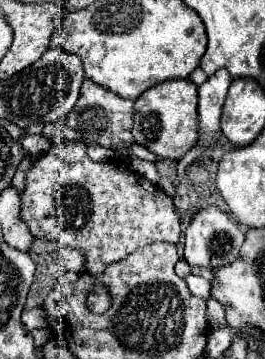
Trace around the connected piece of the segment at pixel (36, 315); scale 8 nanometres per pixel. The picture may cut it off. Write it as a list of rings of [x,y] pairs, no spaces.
[[[42,307],[30,308],[30,310],[24,310],[21,316],[22,326],[32,332],[34,328],[45,328],[48,326],[47,316]]]

